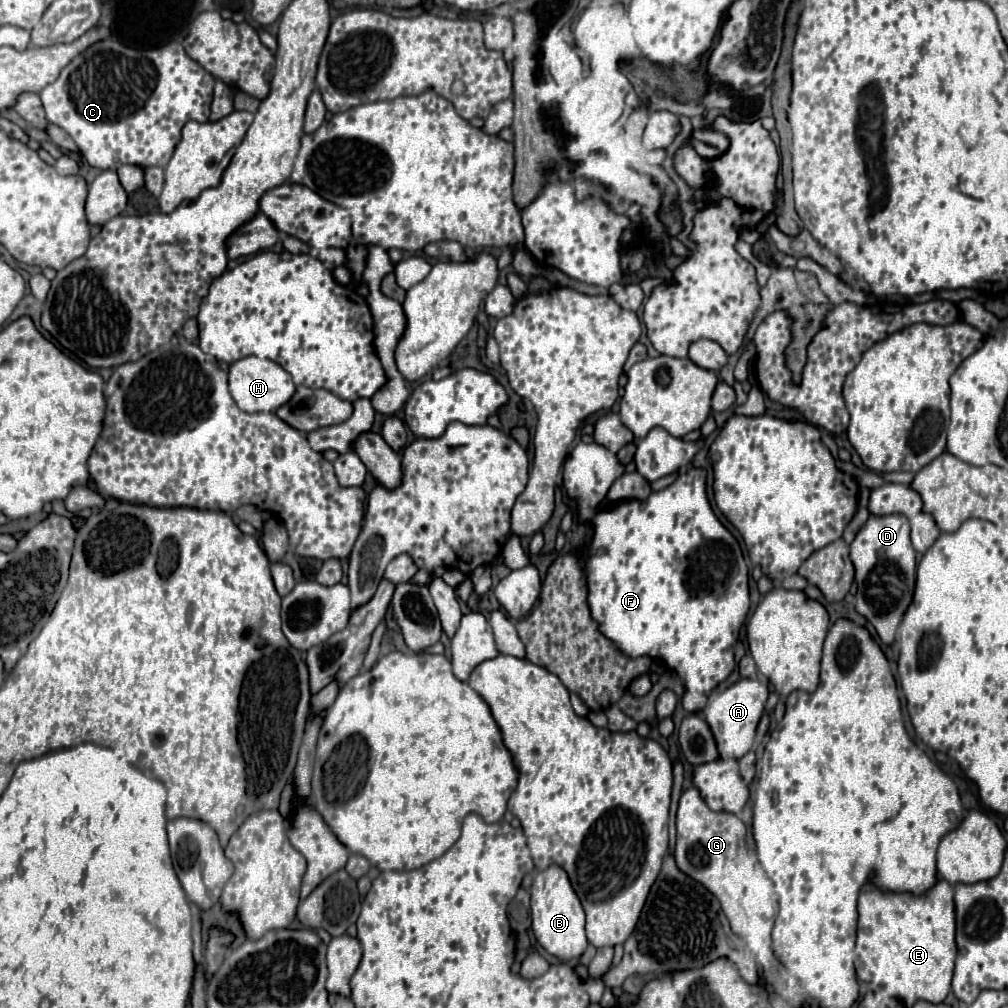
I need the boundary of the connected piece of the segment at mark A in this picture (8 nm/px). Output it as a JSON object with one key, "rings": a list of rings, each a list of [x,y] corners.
{"rings":[[[741,678],[727,690],[723,690],[717,698],[713,698],[709,702],[709,706],[703,710],[703,718],[711,726],[711,732],[715,734],[715,742],[719,746],[721,758],[739,760],[741,756],[745,756],[751,750],[751,744],[755,738],[755,728],[763,714],[767,694],[769,694],[769,690],[763,682]]]}

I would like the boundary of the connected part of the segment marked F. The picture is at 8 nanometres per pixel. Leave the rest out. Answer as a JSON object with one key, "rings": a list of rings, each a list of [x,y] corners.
{"rings":[[[577,444],[573,448],[573,452],[569,454],[569,458],[565,460],[565,466],[563,466],[563,486],[567,490],[567,494],[571,498],[575,498],[579,502],[579,518],[581,520],[587,520],[587,522],[593,522],[595,526],[595,532],[593,532],[593,540],[589,544],[589,554],[587,554],[587,564],[585,564],[585,576],[587,576],[587,584],[589,584],[589,608],[591,608],[591,616],[599,622],[599,630],[611,638],[615,642],[617,648],[621,648],[627,656],[651,656],[651,662],[657,674],[661,675],[674,671],[679,678],[683,680],[685,684],[685,692],[683,692],[683,698],[681,698],[681,704],[687,712],[697,712],[697,710],[703,710],[709,702],[709,694],[713,692],[713,688],[727,680],[727,676],[735,670],[735,642],[737,642],[737,636],[739,636],[739,630],[747,618],[747,612],[749,612],[749,606],[751,606],[751,600],[749,600],[749,572],[747,572],[747,566],[745,566],[745,560],[743,560],[743,554],[741,554],[741,548],[737,544],[737,540],[731,536],[731,532],[717,520],[717,516],[713,514],[711,510],[711,504],[707,500],[707,490],[705,490],[705,478],[707,478],[707,472],[701,470],[701,468],[689,468],[685,474],[681,474],[671,486],[667,486],[665,490],[661,492],[653,492],[647,500],[625,500],[625,502],[619,502],[617,506],[613,506],[611,510],[599,510],[601,506],[601,500],[605,498],[607,490],[611,488],[611,484],[617,480],[617,476],[623,474],[623,466],[619,464],[617,456],[613,452],[609,452],[607,448],[599,446],[599,444]]]}

